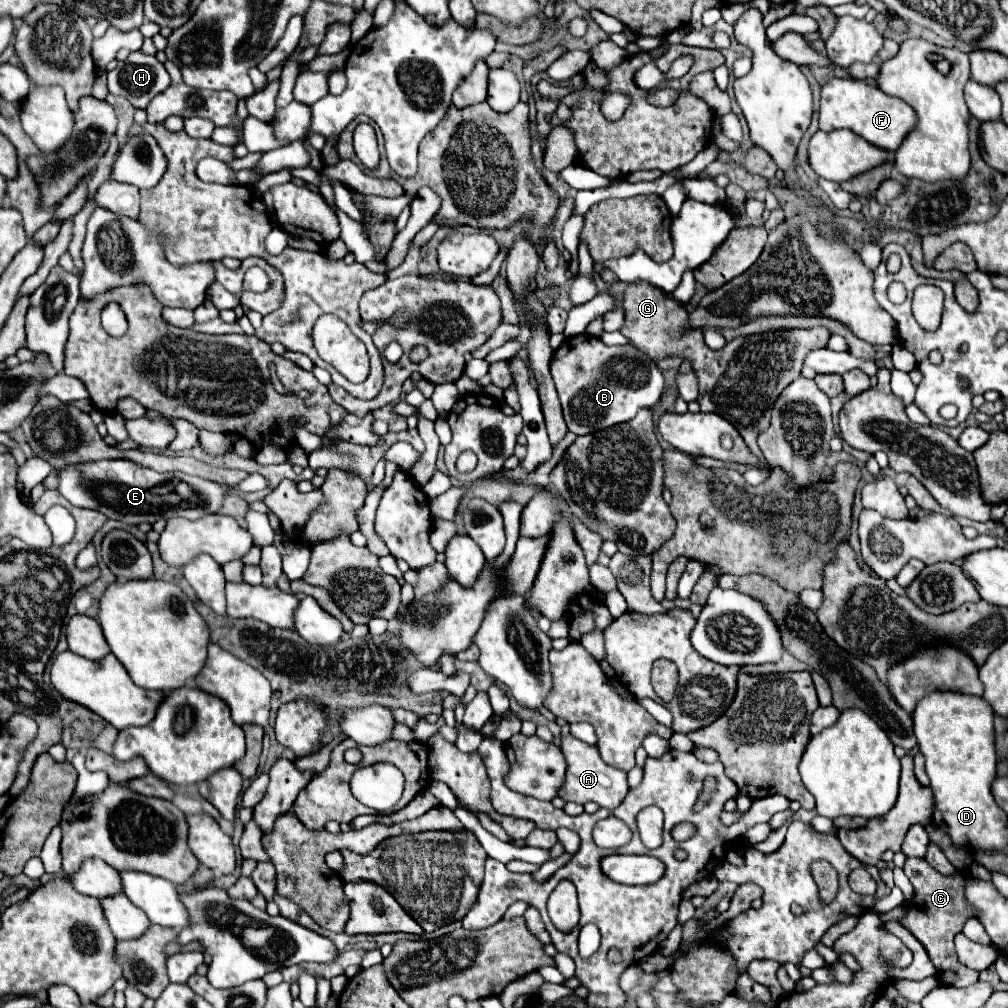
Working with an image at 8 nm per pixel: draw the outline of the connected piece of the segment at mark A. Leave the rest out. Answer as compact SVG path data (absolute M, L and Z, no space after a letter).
M573 736L561 738L561 752L567 760L567 774L565 774L563 786L559 788L559 798L563 798L565 802L577 802L577 804L585 804L593 800L603 808L617 808L617 804L621 804L625 794L629 792L627 774L623 770L605 764L595 746L589 746Z

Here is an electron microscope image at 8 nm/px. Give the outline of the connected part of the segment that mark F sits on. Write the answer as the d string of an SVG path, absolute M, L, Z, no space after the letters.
M831 78L821 88L821 106L819 106L819 128L823 132L833 132L839 128L849 128L867 142L895 152L901 142L907 138L911 128L917 126L915 110L905 104L901 98L891 98L879 88L865 84L855 78Z

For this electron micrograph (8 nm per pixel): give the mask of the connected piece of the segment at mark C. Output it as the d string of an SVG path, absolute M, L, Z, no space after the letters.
M907 858L907 862L905 862L905 874L915 886L915 896L911 902L907 902L907 914L899 922L903 922L903 926L909 928L913 932L913 936L917 936L921 940L921 944L929 952L931 960L939 968L937 978L941 984L959 986L959 988L973 984L979 978L979 972L963 968L957 962L955 948L953 948L955 934L959 934L965 920L973 916L971 908L967 908L967 904L963 900L963 884L965 884L963 874L957 872L955 876L943 876L943 874L935 872L935 868L931 868L931 864L927 864L925 860L911 860L911 858Z

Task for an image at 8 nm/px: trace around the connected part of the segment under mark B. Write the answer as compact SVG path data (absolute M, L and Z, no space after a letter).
M589 334L565 338L551 358L551 374L567 428L577 436L627 422L641 408L655 406L665 392L663 372L637 346L607 346Z

